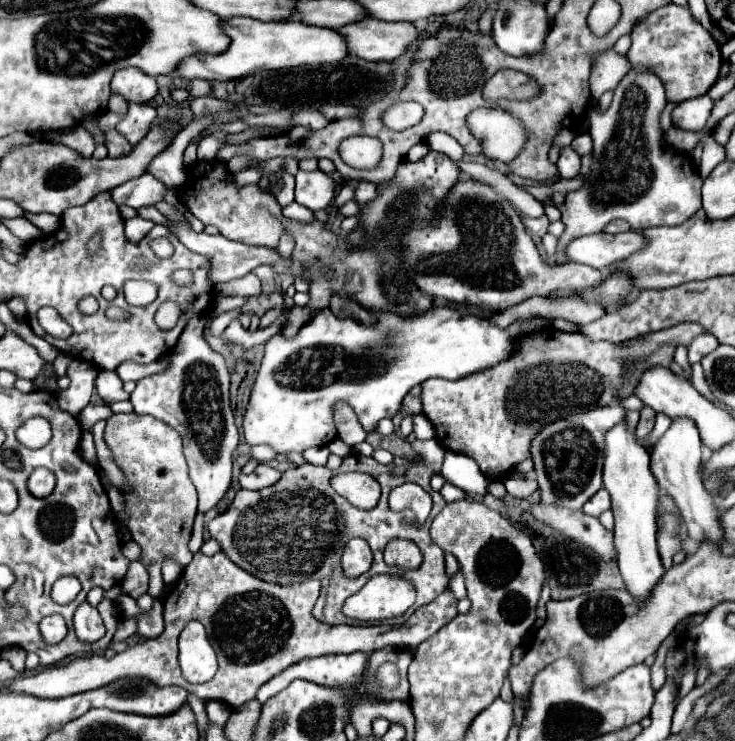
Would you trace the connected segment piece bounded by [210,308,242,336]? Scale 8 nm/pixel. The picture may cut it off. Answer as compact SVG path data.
M234 308L234 310L230 310L230 312L224 312L224 314L218 314L216 318L214 318L214 322L212 322L212 334L214 336L222 336L222 332L226 330L226 326L234 320L234 318L238 318L242 314L242 308Z

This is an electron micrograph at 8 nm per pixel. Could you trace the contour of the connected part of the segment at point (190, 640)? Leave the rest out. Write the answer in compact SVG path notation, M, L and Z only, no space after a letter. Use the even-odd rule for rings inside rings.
M188 622L180 634L180 666L182 674L192 684L208 682L216 670L216 652L208 642L208 636L200 622Z

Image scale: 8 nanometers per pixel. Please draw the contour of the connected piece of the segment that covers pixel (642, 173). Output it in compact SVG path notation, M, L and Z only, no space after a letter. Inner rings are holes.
M628 72L606 112L588 112L590 136L594 140L592 172L580 190L568 192L560 206L564 234L558 238L556 264L570 262L566 246L574 238L598 234L612 220L628 220L634 230L652 226L678 226L702 208L702 178L690 154L676 152L664 140L660 112L666 106L664 86L652 72Z

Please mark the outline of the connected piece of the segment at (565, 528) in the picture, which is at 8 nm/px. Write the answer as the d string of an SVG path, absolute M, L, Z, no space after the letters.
M540 500L532 502L528 512L542 524L554 528L562 536L566 536L572 542L580 544L582 548L590 550L598 560L602 560L602 562L616 560L614 532L606 530L598 518L584 514L582 510L570 510L570 508L558 508L554 504L542 504Z

